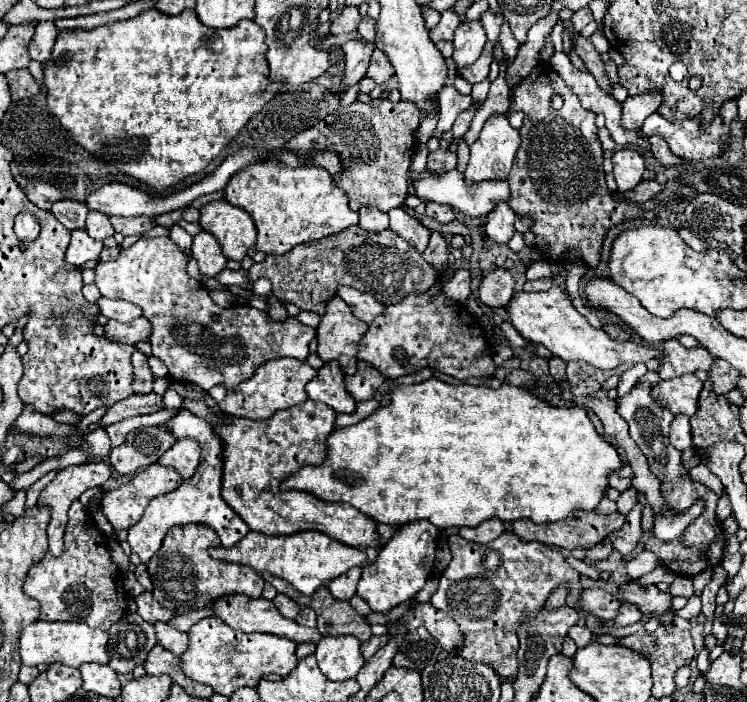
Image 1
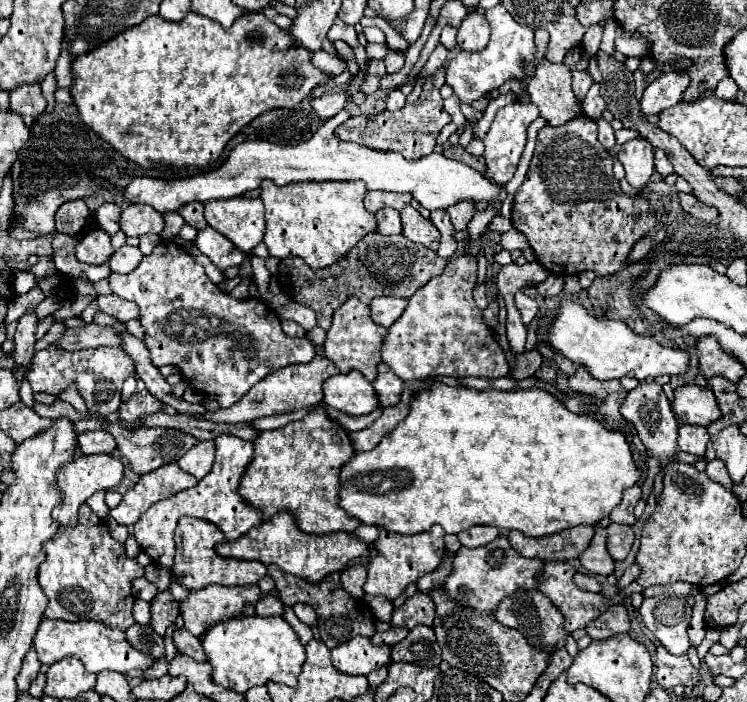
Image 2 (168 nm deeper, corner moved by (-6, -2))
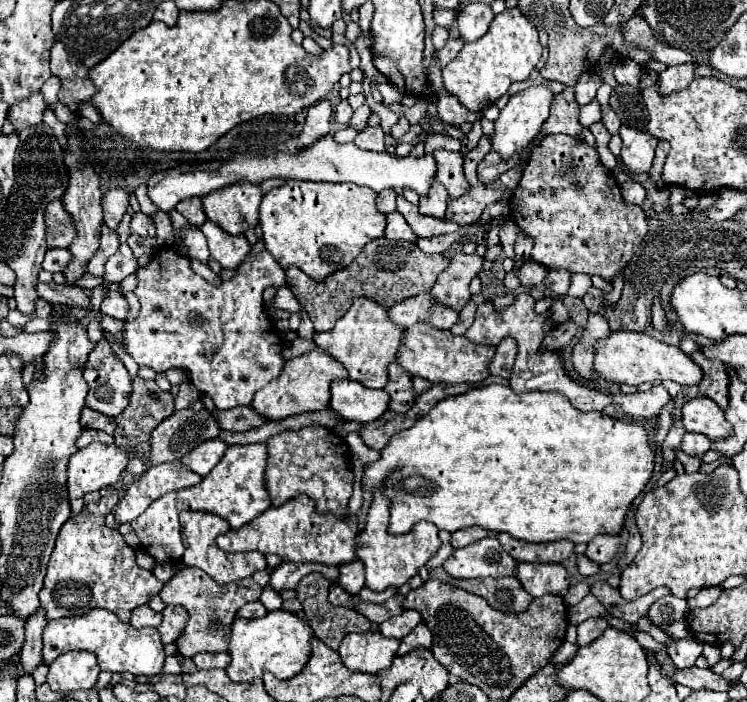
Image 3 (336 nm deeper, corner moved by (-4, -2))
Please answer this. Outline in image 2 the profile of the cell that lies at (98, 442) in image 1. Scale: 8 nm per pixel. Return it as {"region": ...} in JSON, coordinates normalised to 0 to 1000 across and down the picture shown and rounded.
{"region":[[[115,614],[104,623],[110,637],[110,648],[129,648],[129,645],[150,645],[155,640],[155,628],[145,614]]]}

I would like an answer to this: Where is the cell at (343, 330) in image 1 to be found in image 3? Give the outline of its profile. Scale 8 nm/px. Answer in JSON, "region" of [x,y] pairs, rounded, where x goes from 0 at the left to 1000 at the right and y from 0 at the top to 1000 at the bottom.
{"region":[[[474,426],[474,432],[466,440],[466,446],[452,457],[452,463],[444,472],[420,474],[420,489],[426,494],[431,494],[442,509],[452,511],[466,526],[469,540],[485,546],[493,554],[514,554],[517,546],[519,546],[519,520],[530,511],[530,503],[533,503],[533,494],[535,494],[541,472],[544,472],[544,466],[527,463],[522,457],[517,437],[511,437],[511,434],[506,434],[503,429],[495,429],[495,426]]]}

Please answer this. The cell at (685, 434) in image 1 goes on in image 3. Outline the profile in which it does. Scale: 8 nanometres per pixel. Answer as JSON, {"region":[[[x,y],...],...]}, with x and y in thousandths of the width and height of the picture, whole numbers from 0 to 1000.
{"region":[[[918,617],[910,640],[926,651],[942,651],[942,645],[950,642],[950,634],[953,634],[953,628],[948,623],[934,620],[934,617]]]}

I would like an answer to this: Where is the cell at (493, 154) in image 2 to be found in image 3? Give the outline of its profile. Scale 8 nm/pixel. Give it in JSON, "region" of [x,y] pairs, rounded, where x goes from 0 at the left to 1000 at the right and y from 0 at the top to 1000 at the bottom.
{"region":[[[728,121],[707,124],[707,127],[696,130],[696,132],[683,135],[680,150],[669,158],[669,167],[661,175],[664,178],[664,189],[659,192],[659,212],[667,215],[672,221],[672,226],[683,226],[696,209],[704,209],[723,189],[723,181],[726,181],[726,175],[734,167],[734,155],[736,155],[739,138],[742,138],[742,132],[734,124],[728,124]]]}

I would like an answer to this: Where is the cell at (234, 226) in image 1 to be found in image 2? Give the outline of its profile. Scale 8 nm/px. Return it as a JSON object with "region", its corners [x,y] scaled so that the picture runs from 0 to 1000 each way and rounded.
{"region":[[[292,283],[273,298],[278,321],[305,338],[324,360],[335,360],[353,338],[353,292],[348,283]]]}

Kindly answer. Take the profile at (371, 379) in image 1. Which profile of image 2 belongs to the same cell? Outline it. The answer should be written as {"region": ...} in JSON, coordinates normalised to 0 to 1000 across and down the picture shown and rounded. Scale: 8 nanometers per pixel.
{"region":[[[509,517],[506,520],[506,537],[503,543],[498,546],[501,557],[503,557],[503,566],[509,571],[511,580],[519,580],[519,577],[533,577],[535,571],[535,560],[538,560],[538,540],[530,537],[519,520]]]}

